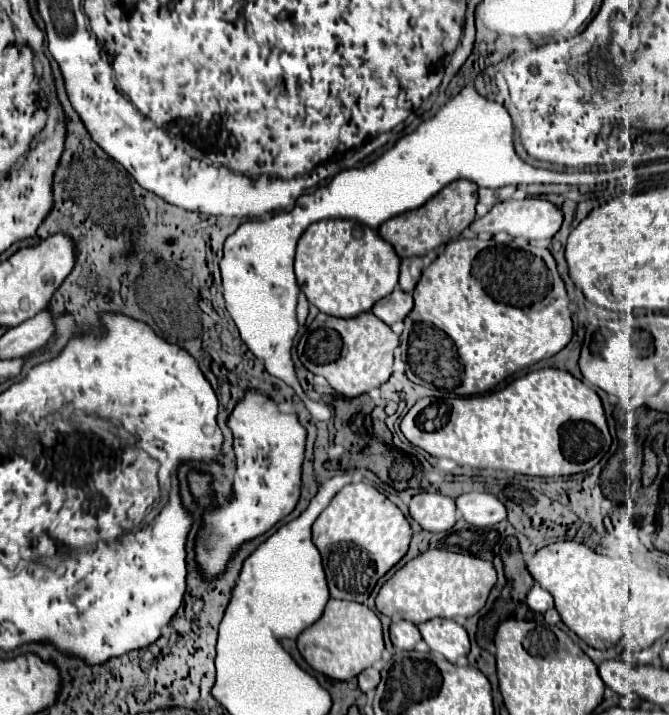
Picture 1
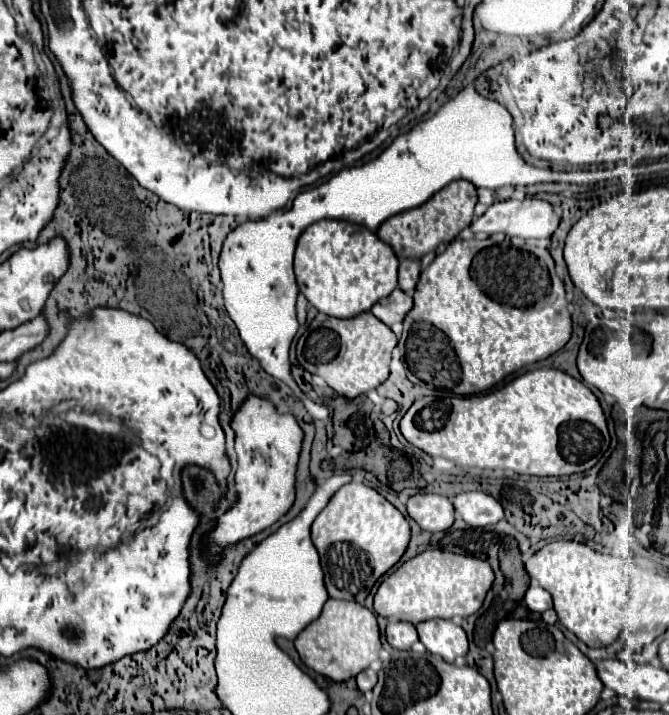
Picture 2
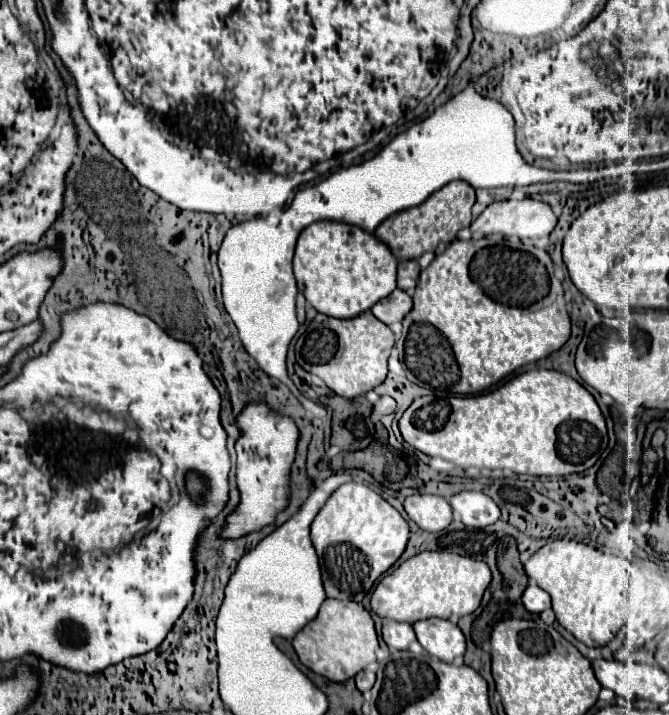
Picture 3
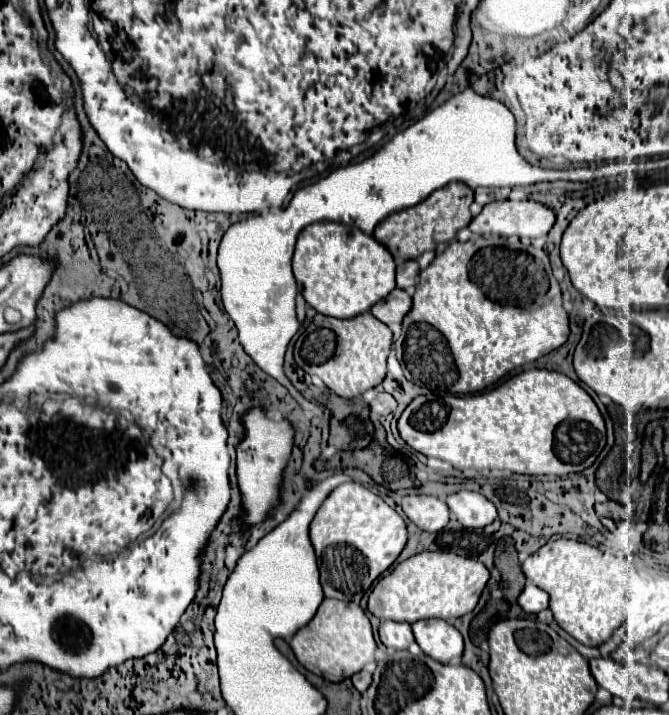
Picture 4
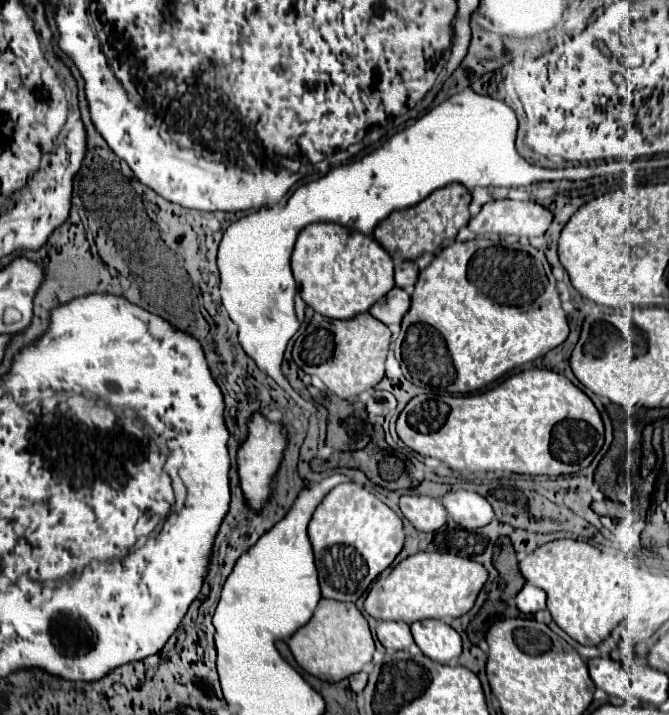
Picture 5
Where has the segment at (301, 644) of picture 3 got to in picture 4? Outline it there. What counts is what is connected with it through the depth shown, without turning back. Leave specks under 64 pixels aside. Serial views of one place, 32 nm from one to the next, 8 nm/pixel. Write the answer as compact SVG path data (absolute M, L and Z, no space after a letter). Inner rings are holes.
M324 598L316 616L304 628L300 628L300 632L296 632L290 646L298 662L306 670L330 682L342 682L346 678L352 678L368 662L374 662L376 652L374 630L366 610L362 610L356 602L342 602L332 598Z

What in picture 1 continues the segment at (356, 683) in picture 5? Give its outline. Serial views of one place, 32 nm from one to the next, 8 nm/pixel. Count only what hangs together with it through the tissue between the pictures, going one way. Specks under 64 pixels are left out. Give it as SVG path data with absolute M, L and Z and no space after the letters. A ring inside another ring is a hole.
M368 668L358 676L358 686L362 692L372 692L376 690L378 684L380 684L380 670L376 668Z

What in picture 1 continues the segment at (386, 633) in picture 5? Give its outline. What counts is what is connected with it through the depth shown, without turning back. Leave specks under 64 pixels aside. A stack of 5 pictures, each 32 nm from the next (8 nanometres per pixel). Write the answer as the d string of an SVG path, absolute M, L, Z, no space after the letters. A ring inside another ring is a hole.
M394 618L390 624L390 640L400 650L412 650L422 640L422 636L416 624L406 622L402 618Z

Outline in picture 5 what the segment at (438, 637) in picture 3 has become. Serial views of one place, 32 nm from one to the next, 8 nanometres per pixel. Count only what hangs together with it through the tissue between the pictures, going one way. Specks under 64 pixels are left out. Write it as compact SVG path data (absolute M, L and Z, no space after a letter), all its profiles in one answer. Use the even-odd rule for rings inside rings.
M420 620L410 628L420 650L432 660L448 664L462 654L462 638L450 624L444 624L442 620Z

